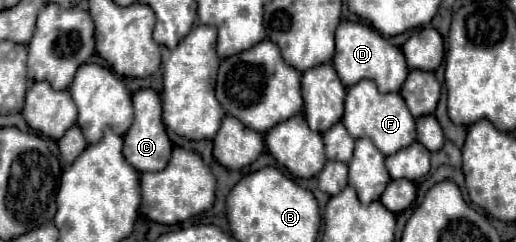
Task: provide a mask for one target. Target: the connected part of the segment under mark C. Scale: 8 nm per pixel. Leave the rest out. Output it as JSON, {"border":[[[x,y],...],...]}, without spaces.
{"border":[[[139,89],[133,95],[133,109],[135,109],[135,119],[131,129],[125,133],[125,147],[123,155],[125,159],[141,173],[145,171],[159,171],[167,167],[167,161],[171,157],[173,143],[167,137],[165,125],[161,121],[161,97],[153,89]]]}

